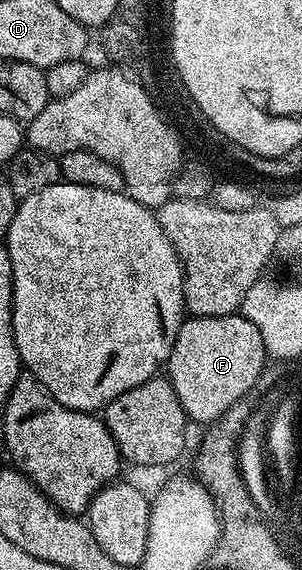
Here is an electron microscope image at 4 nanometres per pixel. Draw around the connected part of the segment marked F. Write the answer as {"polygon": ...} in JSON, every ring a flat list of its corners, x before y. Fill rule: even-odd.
{"polygon":[[240,312,214,317,189,315,182,320,175,335,167,362,167,376,186,418,190,422,212,423,233,403,256,390,260,373,266,364,263,335,259,335,259,327,241,316]]}

